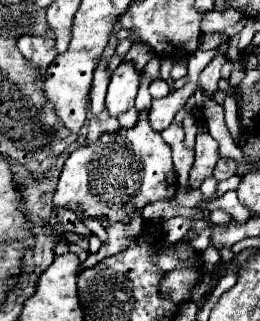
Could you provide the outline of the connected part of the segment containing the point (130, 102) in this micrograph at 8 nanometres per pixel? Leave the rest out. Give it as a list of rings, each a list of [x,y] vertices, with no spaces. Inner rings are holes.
[[[122,62],[114,70],[106,94],[106,108],[112,116],[118,116],[134,106],[138,84],[140,84],[140,72],[136,70],[134,62]]]

